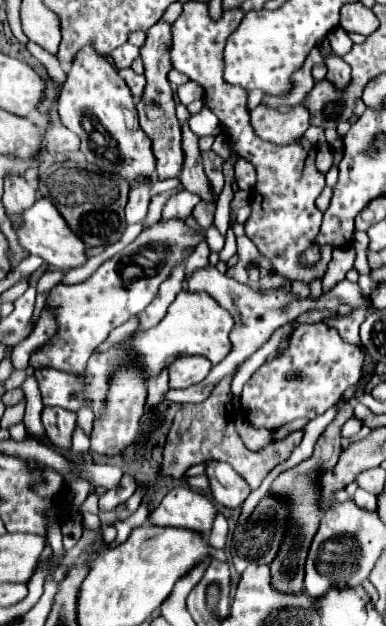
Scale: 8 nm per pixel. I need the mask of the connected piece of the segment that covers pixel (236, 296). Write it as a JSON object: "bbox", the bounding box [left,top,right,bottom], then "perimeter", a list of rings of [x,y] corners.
{"bbox":[164,265,370,405],"perimeter":[[[206,265],[206,267],[202,267],[202,269],[196,269],[196,271],[186,279],[186,289],[192,291],[192,293],[196,293],[196,291],[206,291],[206,293],[212,295],[218,303],[222,303],[222,307],[226,307],[226,309],[234,315],[234,319],[238,319],[238,323],[236,323],[236,327],[234,327],[234,331],[232,331],[232,335],[230,335],[230,339],[232,339],[232,343],[234,343],[234,351],[232,351],[222,363],[214,365],[206,379],[202,379],[202,381],[196,383],[196,385],[190,385],[190,387],[186,387],[186,389],[168,389],[168,391],[166,391],[164,399],[170,399],[170,401],[174,401],[174,403],[178,403],[178,405],[202,403],[202,401],[212,393],[212,389],[216,387],[216,383],[218,383],[222,377],[226,377],[230,371],[236,371],[236,367],[240,367],[240,363],[242,363],[244,359],[248,359],[254,351],[258,351],[258,349],[270,339],[270,335],[274,333],[274,329],[278,329],[280,325],[290,323],[290,321],[294,321],[296,317],[300,317],[300,315],[304,315],[304,313],[308,313],[308,311],[320,311],[320,309],[332,309],[332,311],[336,311],[338,305],[342,305],[342,303],[348,303],[350,307],[368,307],[368,305],[370,305],[370,301],[362,295],[358,283],[350,283],[348,279],[342,279],[342,281],[336,283],[332,289],[322,291],[322,295],[320,295],[318,299],[314,299],[314,297],[310,297],[310,295],[304,297],[304,299],[300,299],[300,297],[296,297],[292,291],[286,291],[286,293],[280,289],[274,289],[267,293],[266,291],[260,291],[260,287],[254,287],[252,283],[240,283],[240,281],[236,281],[234,277],[220,273],[216,267],[210,267],[210,265]]]}

